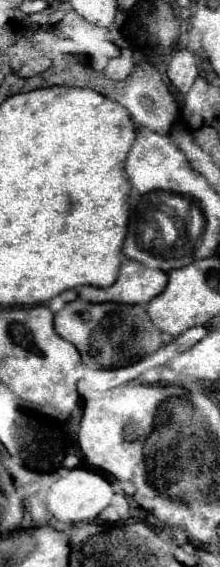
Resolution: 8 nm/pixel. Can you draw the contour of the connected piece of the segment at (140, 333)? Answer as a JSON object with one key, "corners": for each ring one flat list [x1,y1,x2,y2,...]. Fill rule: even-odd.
{"corners":[[81,296,67,302,55,314,55,332,75,344,83,362,91,368,121,368,139,362,153,354,163,344,161,332,151,324,143,304,119,304,119,302,87,302]]}

